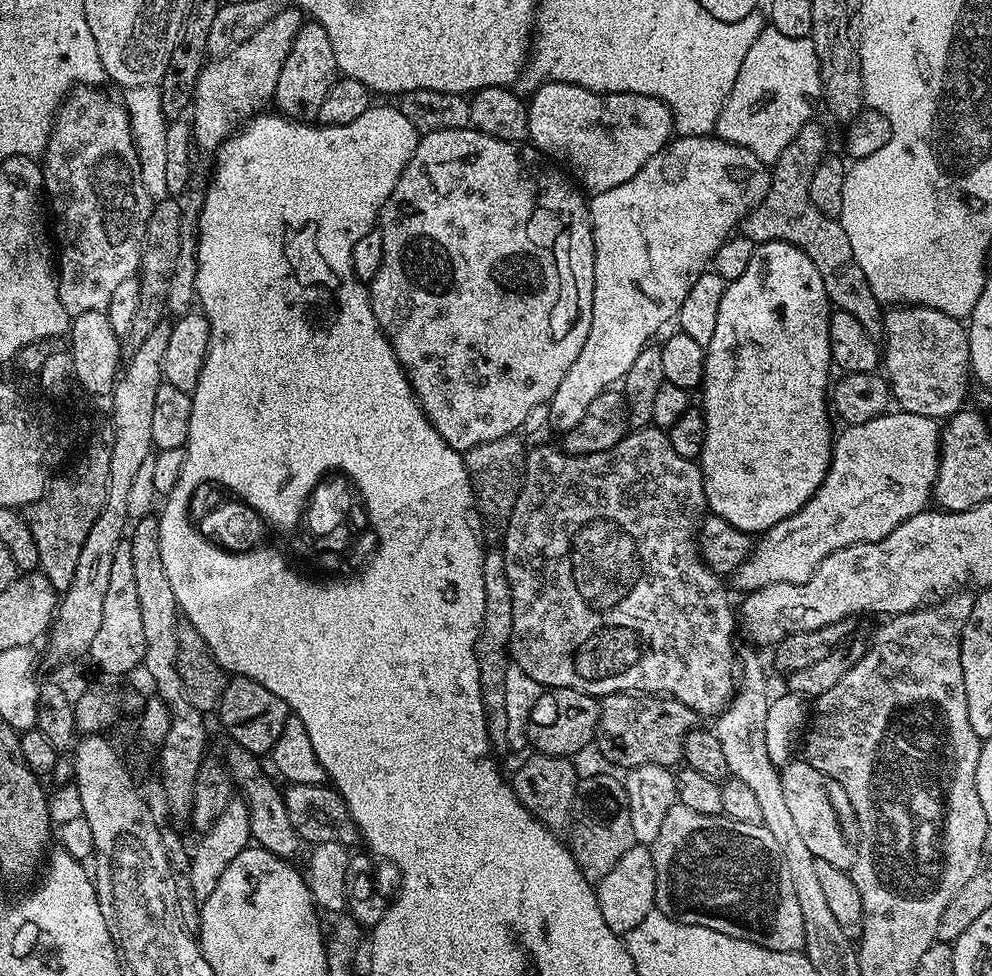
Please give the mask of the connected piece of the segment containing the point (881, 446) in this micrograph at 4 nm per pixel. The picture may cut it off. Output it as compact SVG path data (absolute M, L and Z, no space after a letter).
M889 410L883 416L865 424L850 424L845 432L835 437L832 461L822 486L797 512L768 529L755 541L752 552L735 568L730 584L740 594L757 592L771 584L801 584L818 570L818 566L830 554L846 546L878 542L890 534L906 518L925 511L929 507L936 487L936 471L940 465L941 425L922 414L910 414L903 410Z

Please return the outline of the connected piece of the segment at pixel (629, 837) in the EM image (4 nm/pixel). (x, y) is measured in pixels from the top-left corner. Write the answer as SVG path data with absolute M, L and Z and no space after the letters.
M588 776L576 785L576 797L572 803L570 847L587 880L598 882L614 870L618 858L626 854L636 843L634 826L630 826L630 802L623 779L612 776Z

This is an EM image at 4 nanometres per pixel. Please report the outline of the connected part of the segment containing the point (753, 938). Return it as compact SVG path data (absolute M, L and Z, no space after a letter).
M677 802L670 806L666 819L662 822L662 830L658 830L658 838L650 845L654 858L654 874L656 875L656 908L662 914L672 916L678 922L690 926L706 926L710 930L718 930L722 934L730 934L730 938L742 938L746 942L754 942L766 950L779 952L800 952L804 946L804 923L802 922L802 909L798 904L798 894L794 892L794 882L790 878L790 870L784 861L782 850L774 839L774 834L765 828L763 823L734 822L729 816L706 816L690 810L690 806Z

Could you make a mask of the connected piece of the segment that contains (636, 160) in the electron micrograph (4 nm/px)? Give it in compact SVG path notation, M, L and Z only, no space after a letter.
M550 80L531 93L527 106L532 147L557 165L569 164L576 171L579 187L592 194L630 182L674 136L673 111L658 97L644 94L591 92Z

